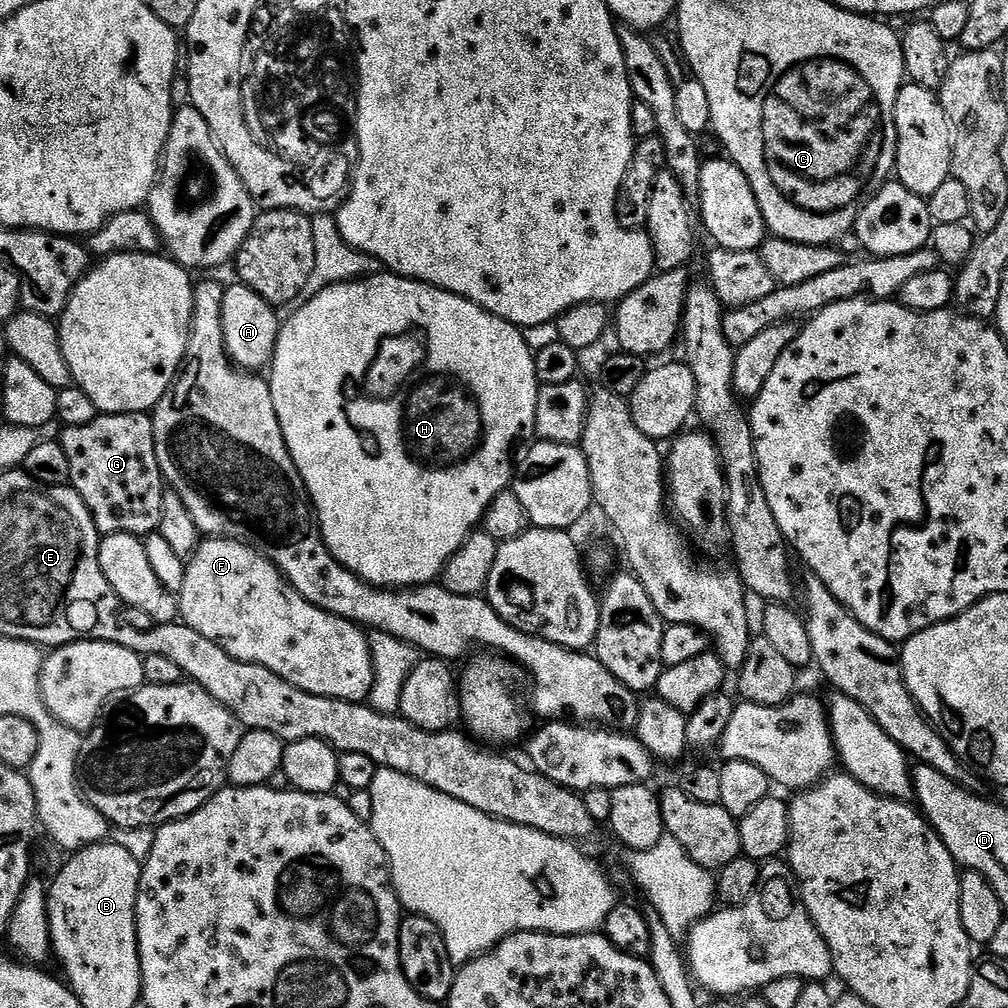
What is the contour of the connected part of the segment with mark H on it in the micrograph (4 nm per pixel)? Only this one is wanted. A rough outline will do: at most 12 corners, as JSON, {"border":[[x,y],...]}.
{"border":[[395,274],[281,323],[330,554],[443,573],[536,436],[525,333]]}

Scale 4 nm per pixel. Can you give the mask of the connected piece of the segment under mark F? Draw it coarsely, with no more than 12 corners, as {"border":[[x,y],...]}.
{"border":[[204,538],[178,616],[306,694],[367,701],[365,629]]}

